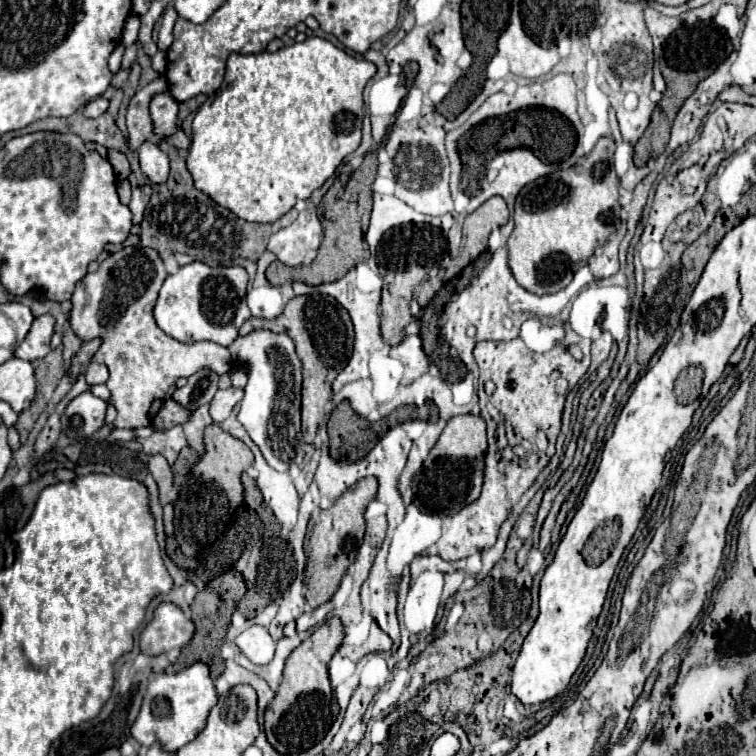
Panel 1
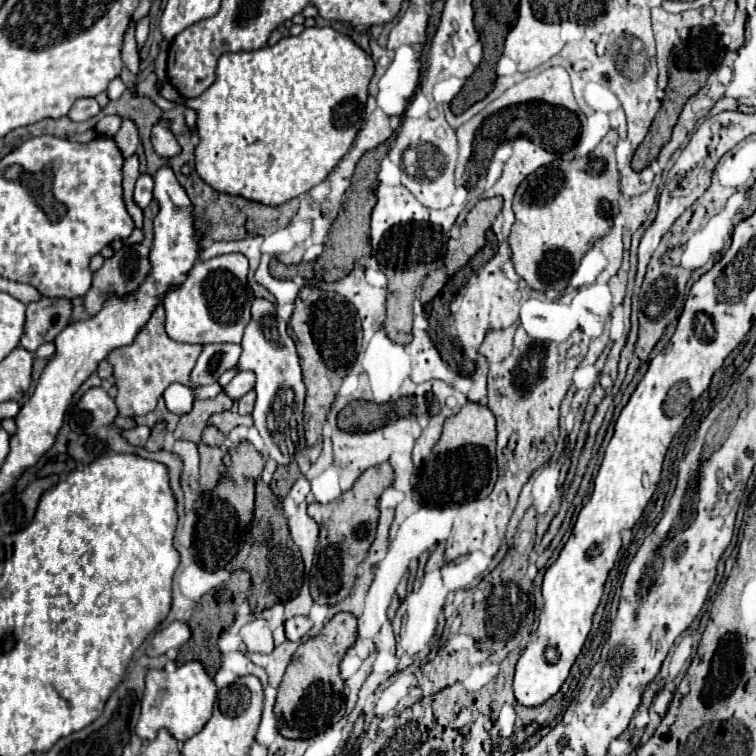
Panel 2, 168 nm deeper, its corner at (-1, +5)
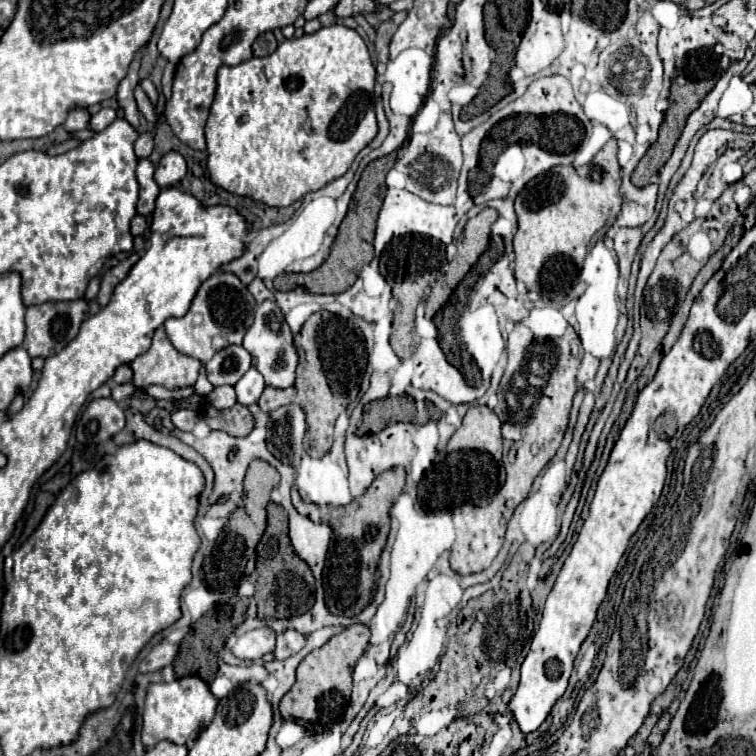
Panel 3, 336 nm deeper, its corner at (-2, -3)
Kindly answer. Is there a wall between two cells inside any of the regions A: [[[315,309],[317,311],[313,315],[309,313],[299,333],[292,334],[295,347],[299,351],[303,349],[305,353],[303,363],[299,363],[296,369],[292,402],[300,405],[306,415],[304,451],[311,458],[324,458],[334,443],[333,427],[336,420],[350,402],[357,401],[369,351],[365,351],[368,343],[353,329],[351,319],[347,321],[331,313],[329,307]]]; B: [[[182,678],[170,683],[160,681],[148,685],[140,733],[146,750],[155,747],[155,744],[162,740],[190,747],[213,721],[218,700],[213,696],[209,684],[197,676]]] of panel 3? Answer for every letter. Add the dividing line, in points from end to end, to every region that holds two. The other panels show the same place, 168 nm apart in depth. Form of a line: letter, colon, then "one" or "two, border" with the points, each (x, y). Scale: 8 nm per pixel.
A: one
B: one

